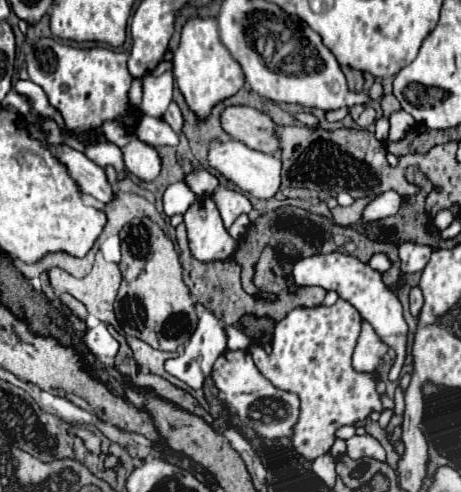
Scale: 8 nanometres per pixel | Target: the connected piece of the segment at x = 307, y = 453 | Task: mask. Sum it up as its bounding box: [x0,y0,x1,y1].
[250,298,384,464]

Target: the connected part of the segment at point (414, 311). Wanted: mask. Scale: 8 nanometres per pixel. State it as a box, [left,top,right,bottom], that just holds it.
[410,286,424,318]

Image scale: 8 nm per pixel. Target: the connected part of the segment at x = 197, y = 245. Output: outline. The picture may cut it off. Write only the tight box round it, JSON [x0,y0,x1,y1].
[184,200,234,260]

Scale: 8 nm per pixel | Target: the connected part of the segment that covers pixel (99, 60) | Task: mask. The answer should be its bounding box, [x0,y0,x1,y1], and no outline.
[26,38,138,138]

